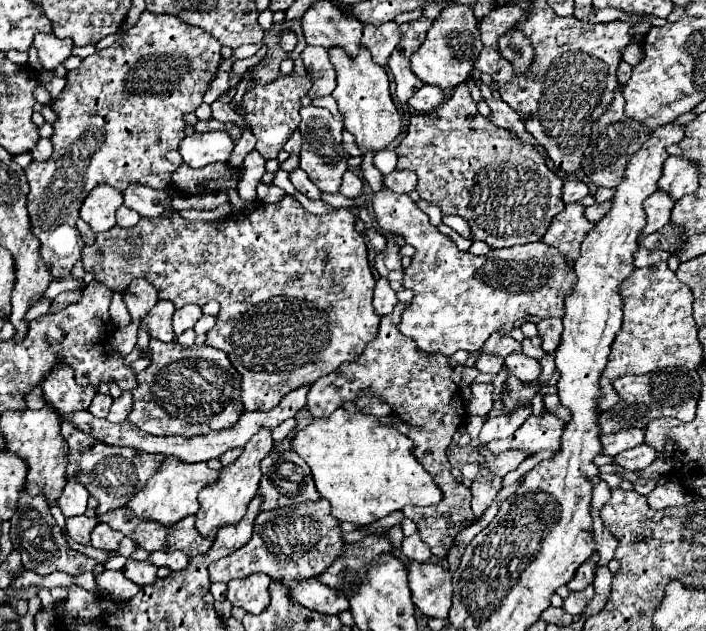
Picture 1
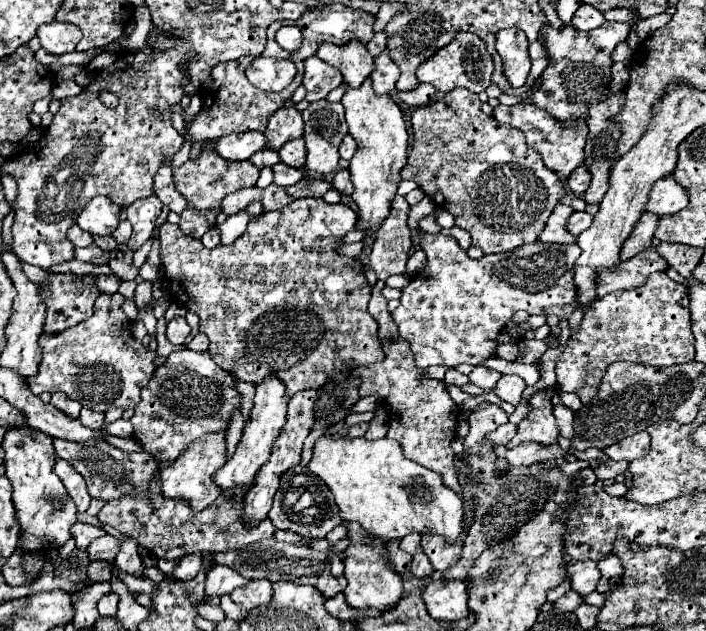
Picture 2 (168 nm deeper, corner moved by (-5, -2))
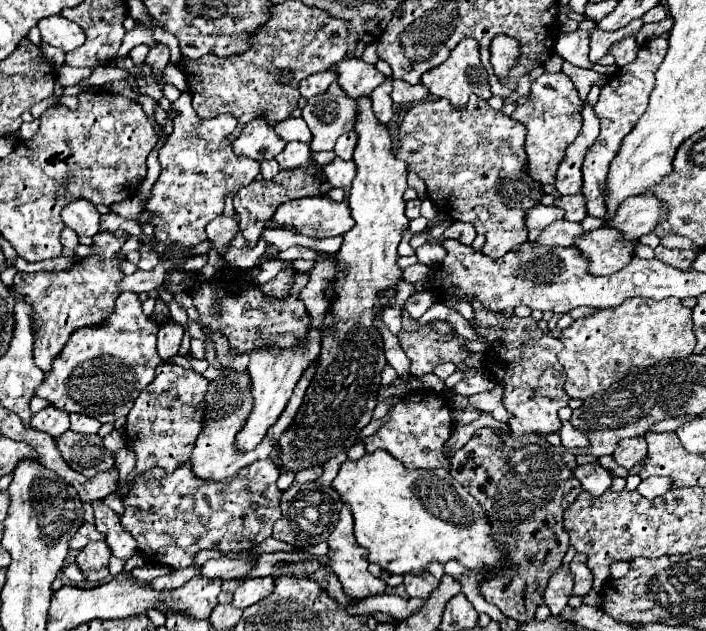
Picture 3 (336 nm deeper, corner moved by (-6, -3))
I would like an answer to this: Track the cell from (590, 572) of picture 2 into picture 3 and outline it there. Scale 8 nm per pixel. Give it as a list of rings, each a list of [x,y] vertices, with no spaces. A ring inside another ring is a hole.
[[[577,554],[571,562],[571,574],[575,578],[575,588],[573,588],[573,596],[585,596],[591,586],[593,586],[593,576],[591,570],[585,564],[585,556]]]

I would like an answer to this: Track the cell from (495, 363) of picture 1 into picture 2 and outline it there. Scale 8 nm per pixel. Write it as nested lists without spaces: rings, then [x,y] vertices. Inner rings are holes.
[[[476,365],[474,367],[474,371],[468,375],[468,379],[470,379],[470,383],[472,385],[476,385],[476,387],[480,387],[480,389],[490,389],[490,387],[494,387],[496,383],[498,383],[498,379],[500,379],[502,375],[498,373],[498,371],[492,371],[492,369],[486,369],[486,367],[482,367],[482,365]]]

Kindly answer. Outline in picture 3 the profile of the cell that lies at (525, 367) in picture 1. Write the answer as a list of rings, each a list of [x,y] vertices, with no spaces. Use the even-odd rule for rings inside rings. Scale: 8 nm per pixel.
[[[497,384],[493,390],[483,392],[483,394],[473,394],[469,396],[469,404],[477,410],[487,410],[493,414],[495,420],[507,424],[509,422],[509,412],[507,408],[503,408],[503,386]]]

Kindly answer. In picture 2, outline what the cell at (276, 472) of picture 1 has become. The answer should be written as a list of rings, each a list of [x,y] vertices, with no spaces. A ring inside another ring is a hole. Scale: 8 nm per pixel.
[[[300,465],[292,467],[290,471],[286,471],[286,475],[282,475],[280,489],[274,495],[274,507],[270,509],[268,517],[272,519],[276,529],[286,529],[312,539],[326,537],[326,533],[342,521],[340,509],[336,507],[330,489],[316,475],[312,475],[306,467]]]

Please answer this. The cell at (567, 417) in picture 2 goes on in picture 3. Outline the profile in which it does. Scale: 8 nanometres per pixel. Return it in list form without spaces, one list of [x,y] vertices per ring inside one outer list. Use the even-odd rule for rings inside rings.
[[[563,420],[563,426],[561,426],[561,430],[559,430],[559,436],[561,436],[561,444],[567,446],[567,448],[587,446],[587,444],[589,444],[589,440],[587,440],[581,432],[577,432],[567,420]]]

